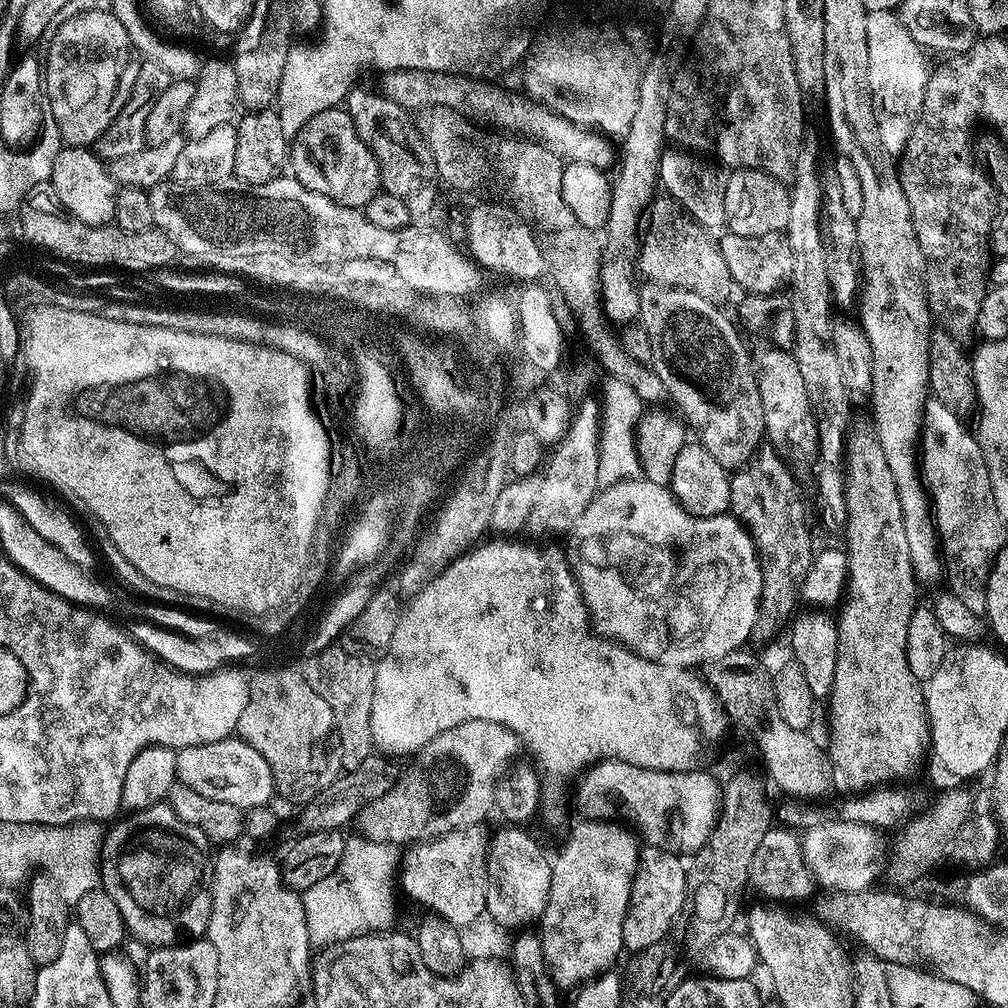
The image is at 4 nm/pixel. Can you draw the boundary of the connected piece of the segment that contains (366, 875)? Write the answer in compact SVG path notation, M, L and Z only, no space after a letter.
M364 840L360 842L357 848L349 847L342 856L339 857L340 869L332 872L329 876L324 876L321 880L316 880L309 886L305 892L302 892L302 901L304 905L304 918L308 927L308 939L313 945L327 946L329 944L338 944L342 940L349 940L351 936L367 936L369 934L379 934L385 930L391 929L392 924L396 920L396 888L398 892L398 869L402 864L402 856L400 860L401 849L394 844L376 844L372 840Z

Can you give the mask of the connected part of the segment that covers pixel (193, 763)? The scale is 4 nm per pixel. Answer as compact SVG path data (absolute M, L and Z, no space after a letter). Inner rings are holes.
M239 738L179 749L176 752L176 779L190 786L190 790L198 790L198 794L206 798L230 802L241 810L267 805L274 796L272 771L268 763L252 746Z

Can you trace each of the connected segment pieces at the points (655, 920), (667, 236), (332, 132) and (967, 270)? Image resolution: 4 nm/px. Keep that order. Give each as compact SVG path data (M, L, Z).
M660 848L643 849L634 869L632 889L628 894L628 909L622 922L625 949L632 948L637 952L665 939L663 936L671 926L672 919L679 914L688 892L685 867L685 861L675 852L663 852Z
M657 199L651 205L650 216L652 221L647 221L646 227L642 232L640 242L638 272L641 277L644 276L649 285L657 288L676 289L679 292L689 292L698 294L706 302L717 306L724 306L724 303L732 296L734 285L730 270L726 270L726 262L722 258L719 247L707 240L709 237L695 223L692 223L669 199Z
M340 106L314 114L298 130L298 134L291 137L290 172L295 180L302 182L302 186L306 186L306 190L314 190L314 194L322 194L342 207L363 209L364 205L381 191L380 171L376 159L371 150L362 142L362 138L358 138L358 132L354 130L354 122L350 114Z
M938 158L938 164L922 164L920 160L898 162L898 173L906 202L912 200L909 206L910 218L913 219L914 234L924 255L924 298L931 319L957 342L965 342L971 338L972 332L974 336L977 331L978 314L990 287L990 273L994 263L992 230L998 220L998 209L992 204L986 204L988 180L984 180L984 176L980 176L972 164L944 164L944 158Z

